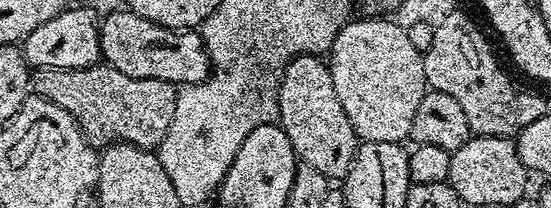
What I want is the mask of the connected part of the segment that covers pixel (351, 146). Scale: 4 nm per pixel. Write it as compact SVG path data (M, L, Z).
M318 55L294 56L283 77L279 79L279 127L285 130L299 164L308 164L317 170L328 182L342 181L353 166L355 151L360 146L360 139L337 98L337 86L333 86L331 69L323 64Z

